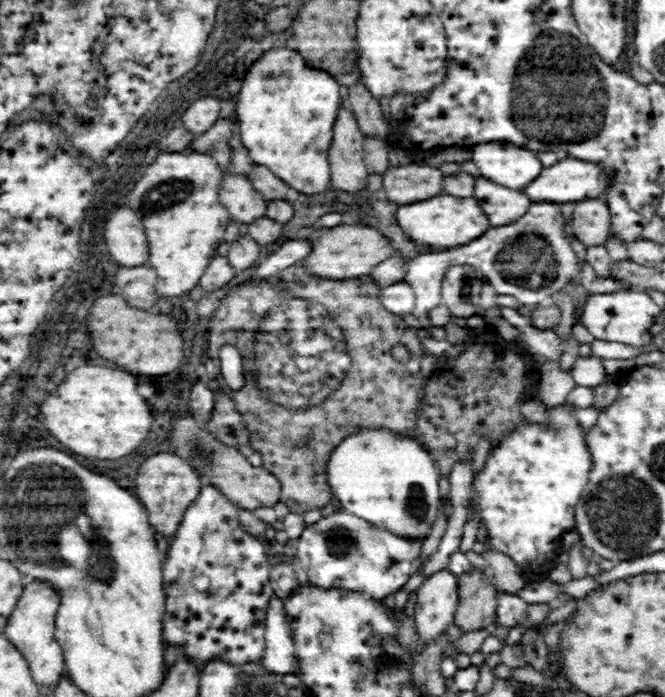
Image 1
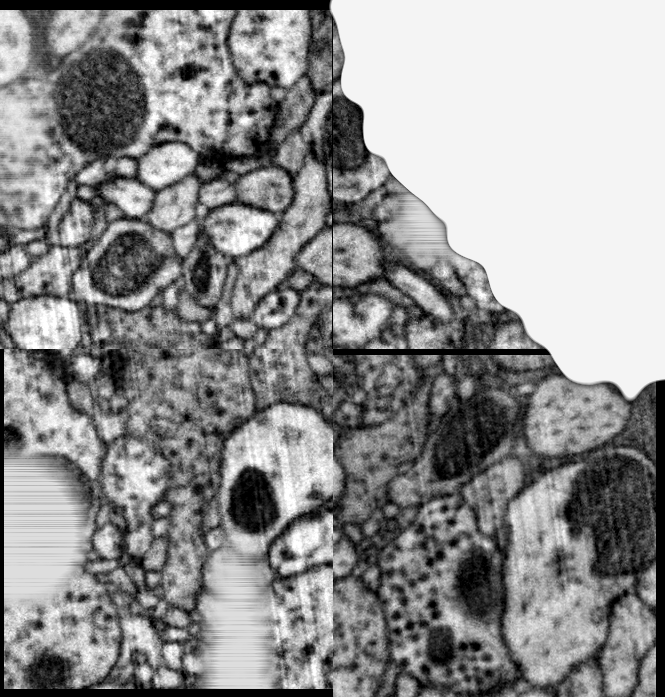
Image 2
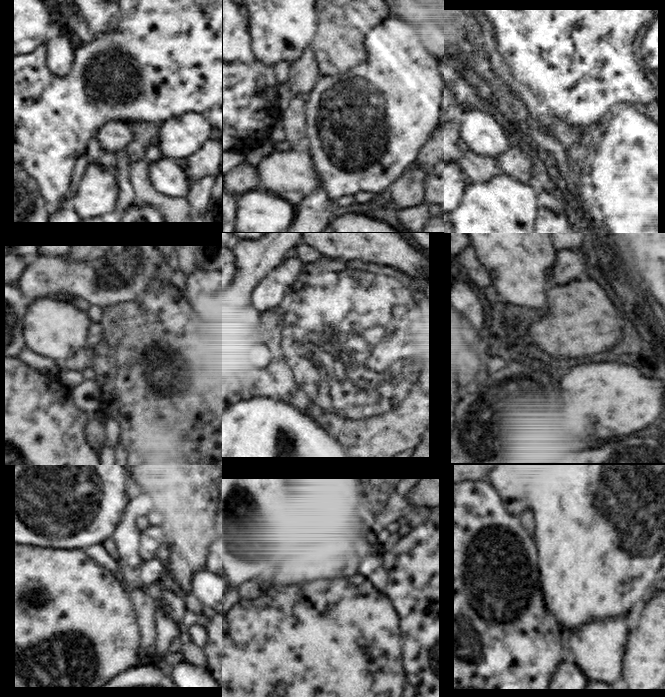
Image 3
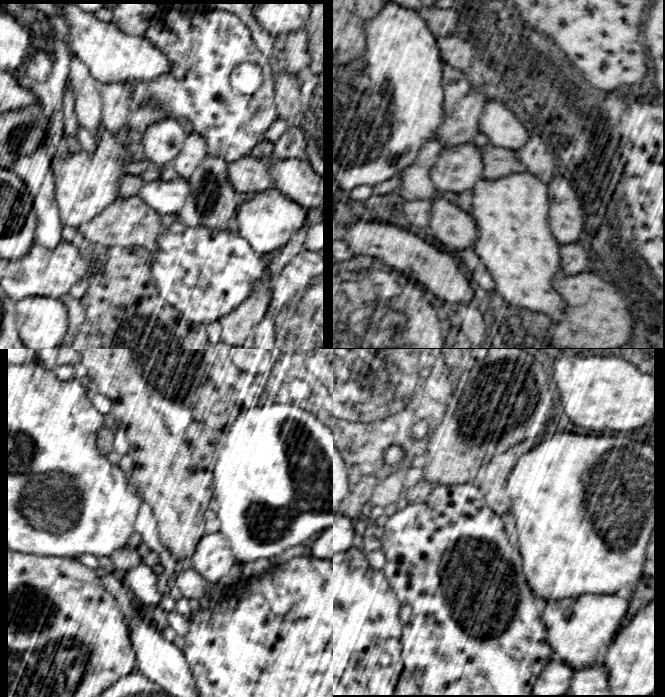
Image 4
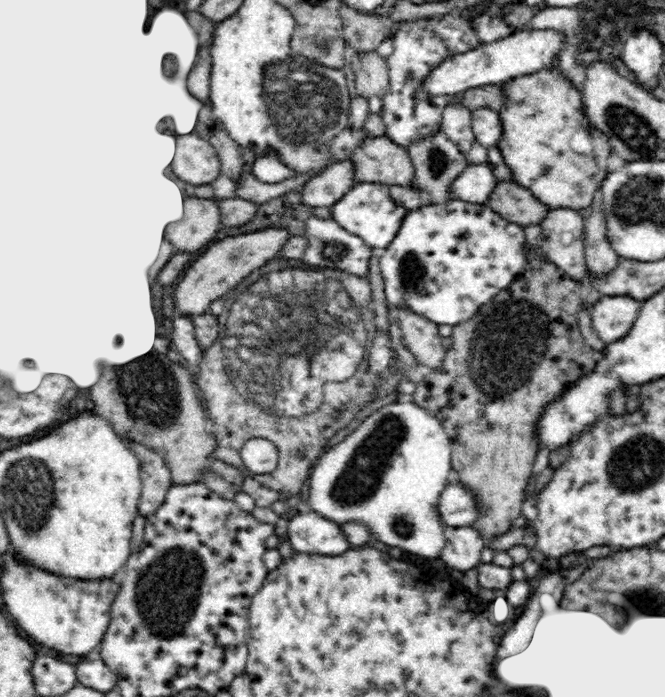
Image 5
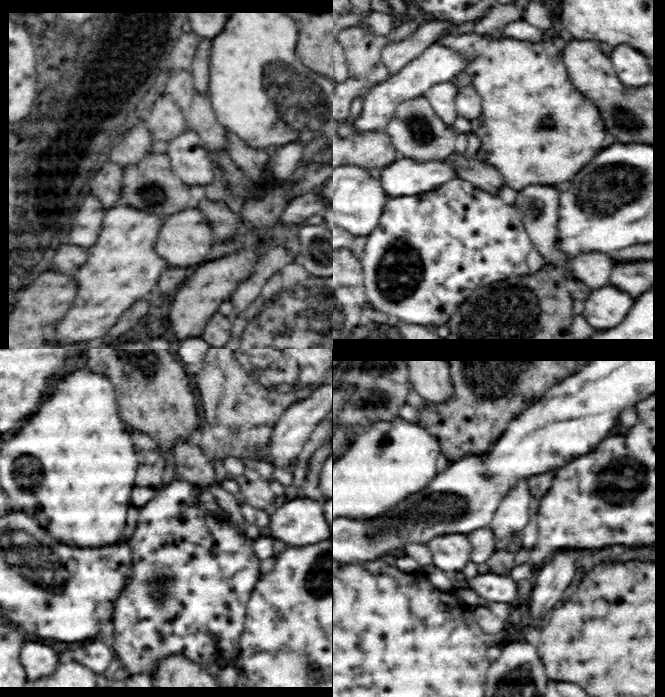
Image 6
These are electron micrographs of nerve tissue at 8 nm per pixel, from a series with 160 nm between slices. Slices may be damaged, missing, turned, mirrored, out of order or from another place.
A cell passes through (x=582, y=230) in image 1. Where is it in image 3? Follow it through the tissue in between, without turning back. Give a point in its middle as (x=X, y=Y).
(x=94, y=196)

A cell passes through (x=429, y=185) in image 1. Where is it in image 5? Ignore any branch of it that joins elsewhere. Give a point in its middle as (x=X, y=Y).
(x=322, y=191)

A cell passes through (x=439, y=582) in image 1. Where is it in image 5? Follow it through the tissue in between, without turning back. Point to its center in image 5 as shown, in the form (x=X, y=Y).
(x=462, y=550)

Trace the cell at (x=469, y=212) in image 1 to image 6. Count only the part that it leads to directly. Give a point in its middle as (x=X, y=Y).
(x=349, y=196)

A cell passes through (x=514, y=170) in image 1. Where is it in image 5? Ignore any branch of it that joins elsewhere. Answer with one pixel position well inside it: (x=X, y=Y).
(x=487, y=129)

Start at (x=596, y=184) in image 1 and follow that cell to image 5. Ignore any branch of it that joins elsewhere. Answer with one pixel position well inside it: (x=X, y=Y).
(x=477, y=183)

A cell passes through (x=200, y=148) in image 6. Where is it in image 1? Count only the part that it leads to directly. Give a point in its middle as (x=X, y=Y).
(x=246, y=205)

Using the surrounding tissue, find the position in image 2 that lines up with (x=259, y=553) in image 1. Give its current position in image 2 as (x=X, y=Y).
(x=395, y=559)

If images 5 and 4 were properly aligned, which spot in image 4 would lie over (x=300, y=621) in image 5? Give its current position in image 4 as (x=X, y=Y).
(x=352, y=618)

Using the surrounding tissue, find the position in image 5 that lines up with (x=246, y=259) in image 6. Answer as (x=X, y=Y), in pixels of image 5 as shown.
(x=237, y=246)

